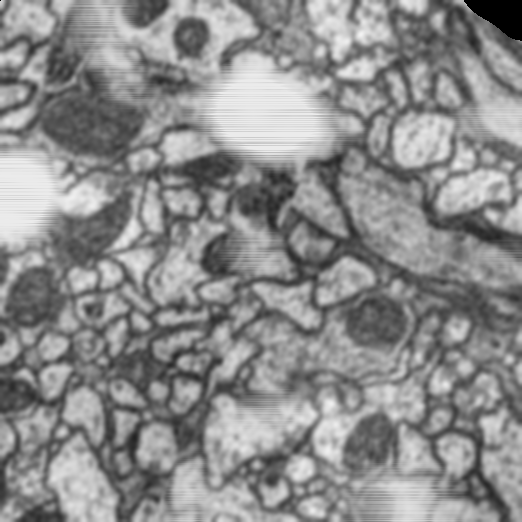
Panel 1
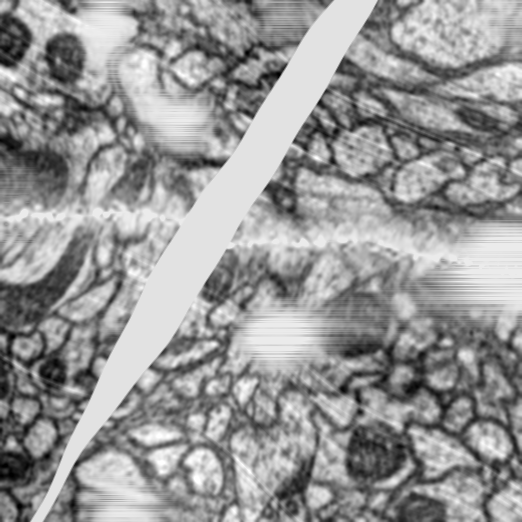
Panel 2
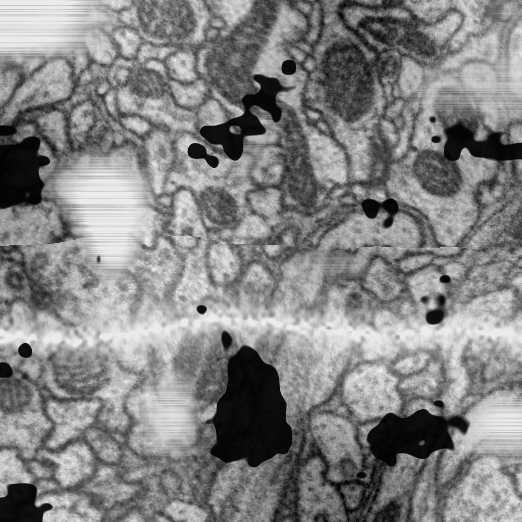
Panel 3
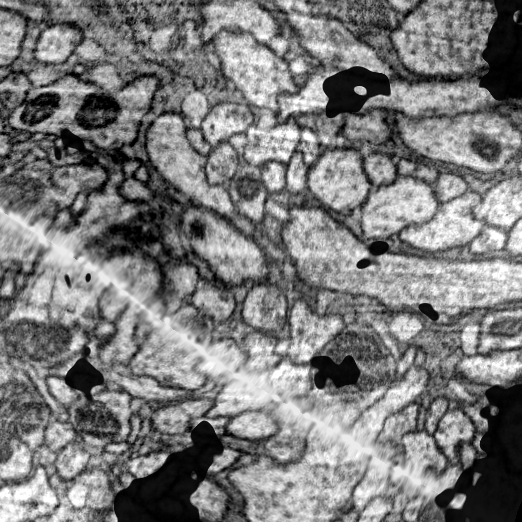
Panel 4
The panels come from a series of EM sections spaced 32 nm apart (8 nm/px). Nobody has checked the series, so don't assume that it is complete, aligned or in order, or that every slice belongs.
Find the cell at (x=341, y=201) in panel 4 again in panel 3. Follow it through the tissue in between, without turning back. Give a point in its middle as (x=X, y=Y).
(x=369, y=392)

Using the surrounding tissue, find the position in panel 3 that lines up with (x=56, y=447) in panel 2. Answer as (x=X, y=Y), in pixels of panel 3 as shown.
(x=85, y=57)

